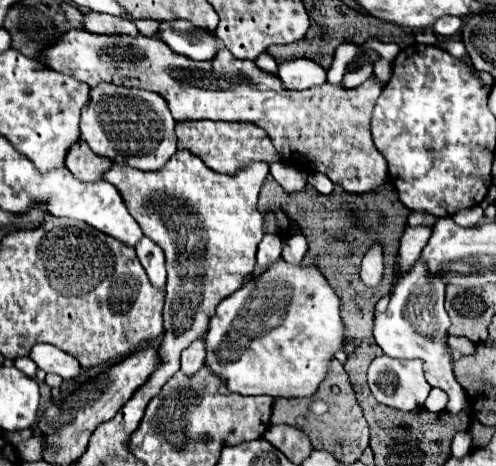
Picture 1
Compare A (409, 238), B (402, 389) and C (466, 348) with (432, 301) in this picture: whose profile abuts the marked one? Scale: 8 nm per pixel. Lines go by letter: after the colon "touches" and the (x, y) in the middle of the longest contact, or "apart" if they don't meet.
A: touches (410, 269)
B: touches (411, 358)
C: touches (447, 345)

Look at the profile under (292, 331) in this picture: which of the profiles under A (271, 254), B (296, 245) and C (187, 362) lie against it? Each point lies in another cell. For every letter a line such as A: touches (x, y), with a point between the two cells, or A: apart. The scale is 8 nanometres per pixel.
A: touches (272, 264)
B: touches (290, 262)
C: touches (204, 351)

